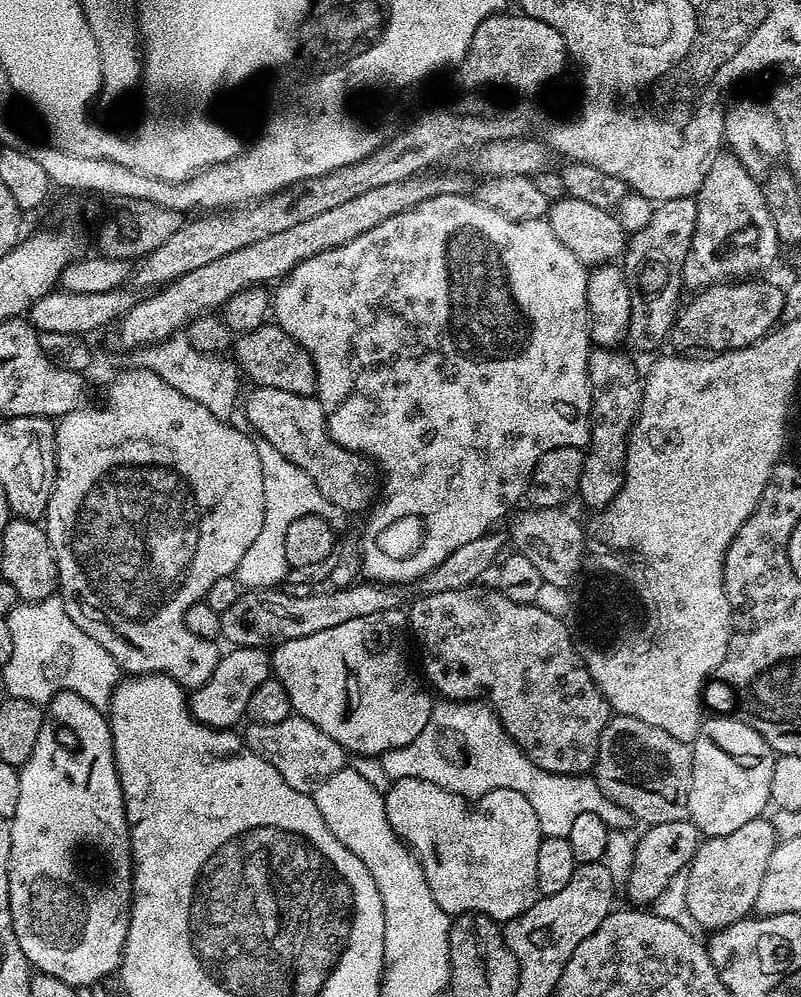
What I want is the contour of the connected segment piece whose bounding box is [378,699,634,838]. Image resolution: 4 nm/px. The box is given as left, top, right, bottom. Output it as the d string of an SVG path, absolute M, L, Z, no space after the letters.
M445 699L432 705L429 721L422 732L409 745L385 752L379 757L378 764L388 775L389 781L402 778L422 778L426 782L434 782L446 790L465 798L479 798L494 790L514 790L534 806L534 814L538 814L538 826L541 837L568 837L570 828L577 817L585 812L598 814L609 830L628 828L634 824L634 817L626 809L617 805L596 784L591 775L560 776L556 772L547 772L539 768L535 762L512 741L512 737L504 731L504 726L491 707L484 702L457 702Z

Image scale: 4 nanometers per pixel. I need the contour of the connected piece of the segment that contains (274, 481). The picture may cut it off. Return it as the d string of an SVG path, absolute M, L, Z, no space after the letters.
M256 436L254 440L258 450L258 458L262 462L262 490L264 491L264 517L262 518L262 530L258 530L258 538L254 538L254 546L242 554L242 562L238 562L234 573L236 581L244 590L261 590L263 588L275 589L290 573L290 565L286 556L286 530L290 530L292 518L286 516L286 498L288 490L280 490L280 486L286 486L286 458L266 442L266 438Z

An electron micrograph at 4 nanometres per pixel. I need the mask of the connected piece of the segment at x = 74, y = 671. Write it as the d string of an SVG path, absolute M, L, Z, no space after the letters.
M59 595L45 600L21 602L16 605L13 612L8 613L6 619L10 628L10 637L14 642L13 656L2 666L4 672L2 683L9 697L22 698L44 706L58 692L73 692L86 698L95 708L104 710L111 705L112 691L121 679L122 669L101 644L94 642L94 638L90 638L86 630L79 628L74 618L70 618L64 601Z

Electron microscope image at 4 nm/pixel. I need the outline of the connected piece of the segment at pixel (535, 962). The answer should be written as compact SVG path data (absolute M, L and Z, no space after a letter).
M601 861L578 864L562 890L539 897L534 906L503 925L504 940L514 958L528 962L540 980L544 972L554 972L554 976L561 974L582 939L588 938L611 915L614 878L604 865Z

